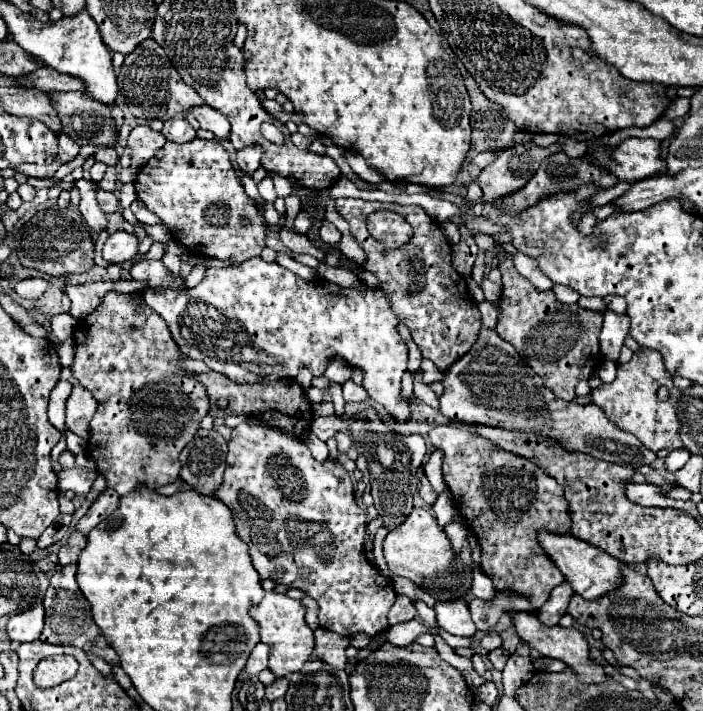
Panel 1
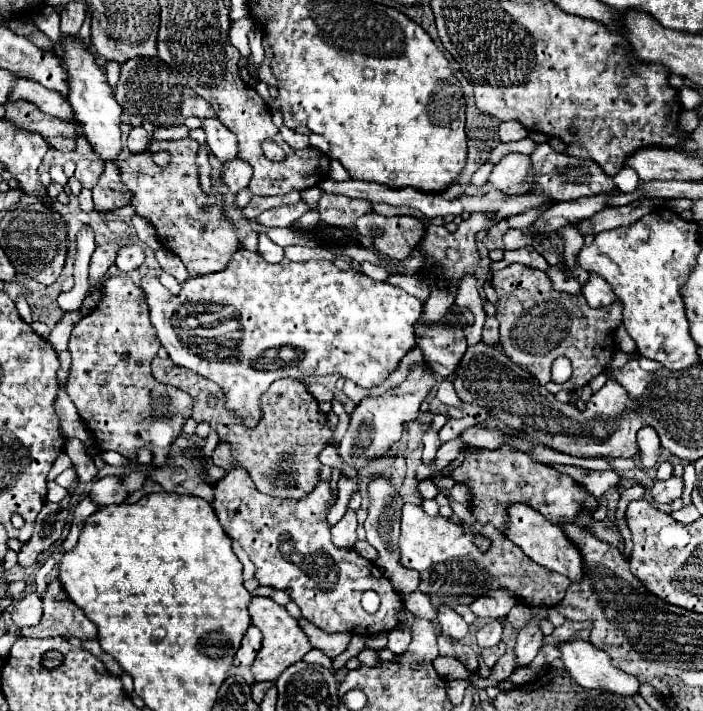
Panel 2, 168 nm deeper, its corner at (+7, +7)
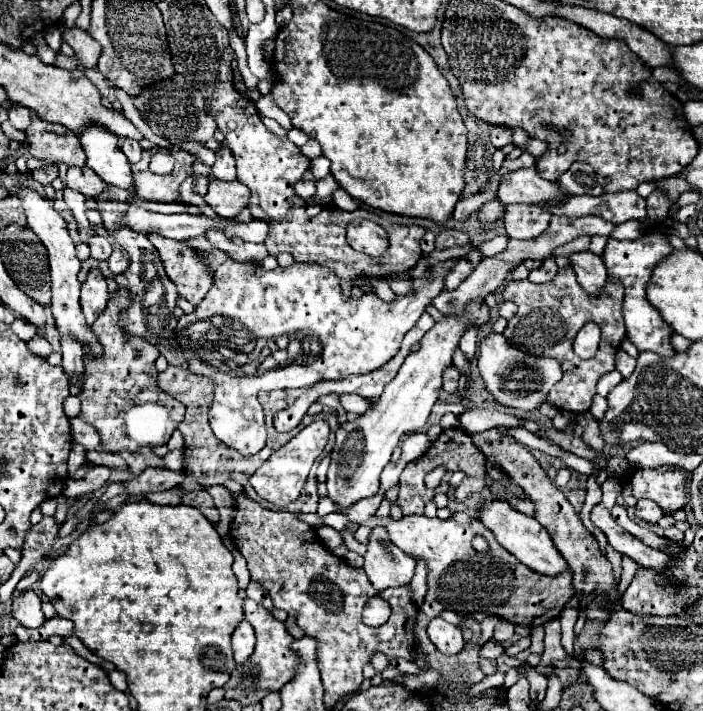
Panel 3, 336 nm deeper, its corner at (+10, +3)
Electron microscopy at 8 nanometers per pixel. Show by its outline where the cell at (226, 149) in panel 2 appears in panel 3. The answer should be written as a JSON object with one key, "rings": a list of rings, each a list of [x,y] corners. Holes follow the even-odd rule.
{"rings":[[[228,147],[220,149],[216,153],[216,163],[212,165],[212,175],[220,181],[234,181],[236,179],[236,163],[234,163],[234,155]]]}

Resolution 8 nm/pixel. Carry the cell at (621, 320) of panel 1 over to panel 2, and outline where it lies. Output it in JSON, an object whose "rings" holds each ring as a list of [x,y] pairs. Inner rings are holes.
{"rings":[[[591,275],[583,287],[583,295],[591,307],[609,307],[617,301],[617,295],[611,291],[609,283],[599,275]]]}

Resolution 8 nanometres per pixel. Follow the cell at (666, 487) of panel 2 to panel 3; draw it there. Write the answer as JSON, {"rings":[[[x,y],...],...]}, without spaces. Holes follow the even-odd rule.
{"rings":[[[640,499],[636,503],[636,517],[646,523],[658,523],[658,519],[662,517],[662,509],[650,499]]]}

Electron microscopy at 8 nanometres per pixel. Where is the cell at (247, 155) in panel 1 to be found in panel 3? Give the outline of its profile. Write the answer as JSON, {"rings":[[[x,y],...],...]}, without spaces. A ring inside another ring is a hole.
{"rings":[[[212,179],[208,193],[204,201],[220,215],[226,219],[232,219],[238,215],[244,207],[248,207],[250,201],[250,189],[238,181],[220,181]]]}

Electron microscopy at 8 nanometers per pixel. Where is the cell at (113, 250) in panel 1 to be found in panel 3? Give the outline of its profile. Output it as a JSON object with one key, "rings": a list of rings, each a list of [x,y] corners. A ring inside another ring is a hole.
{"rings":[[[92,269],[88,279],[82,283],[82,293],[80,293],[80,305],[86,317],[86,323],[92,325],[98,319],[98,315],[104,311],[106,303],[108,303],[106,279],[98,269]]]}

